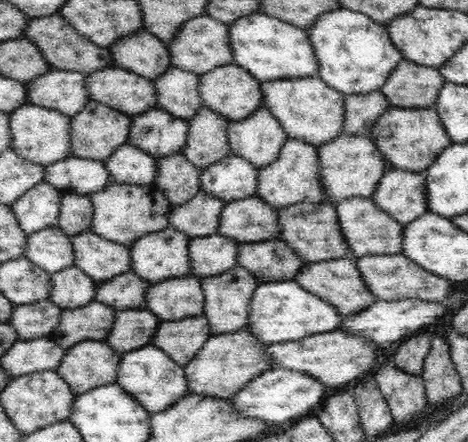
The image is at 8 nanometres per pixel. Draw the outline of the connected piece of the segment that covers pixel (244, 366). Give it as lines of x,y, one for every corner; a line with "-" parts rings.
246,328
235,332
213,334
200,351
183,365
187,388
190,394
206,395
216,399
232,397
248,380
270,370
271,357
265,354
265,344
256,339

